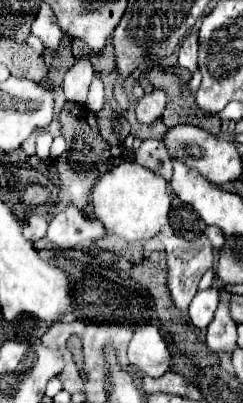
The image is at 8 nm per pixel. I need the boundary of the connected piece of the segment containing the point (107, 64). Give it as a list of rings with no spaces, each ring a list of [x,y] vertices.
[[[108,42],[106,48],[98,54],[98,56],[90,56],[94,68],[98,74],[108,74],[114,70],[114,52],[112,52],[112,44]]]

